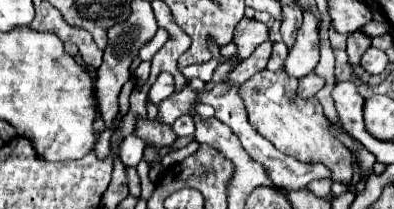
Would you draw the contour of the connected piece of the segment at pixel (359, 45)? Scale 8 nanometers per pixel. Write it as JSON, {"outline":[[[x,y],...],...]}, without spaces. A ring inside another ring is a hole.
{"outline":[[[355,31],[355,33],[351,33],[349,39],[347,39],[349,63],[351,63],[353,67],[357,67],[361,55],[363,55],[369,47],[371,47],[371,37],[369,37],[369,35],[365,35],[363,31]]]}

